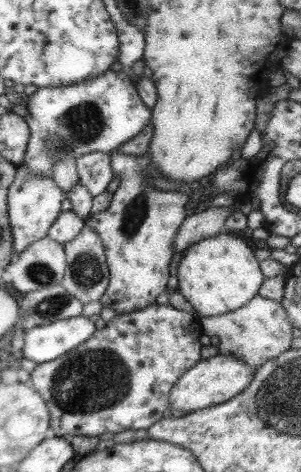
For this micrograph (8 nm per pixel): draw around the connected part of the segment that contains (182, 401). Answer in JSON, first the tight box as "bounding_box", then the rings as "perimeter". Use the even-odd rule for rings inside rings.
{"bounding_box":[169,354,254,413],"perimeter":[[[217,354],[201,360],[175,382],[175,386],[169,392],[169,408],[187,410],[190,413],[221,404],[233,396],[237,396],[239,392],[243,392],[249,386],[249,382],[253,380],[253,376],[254,372],[251,371],[251,367],[235,356]]]}

